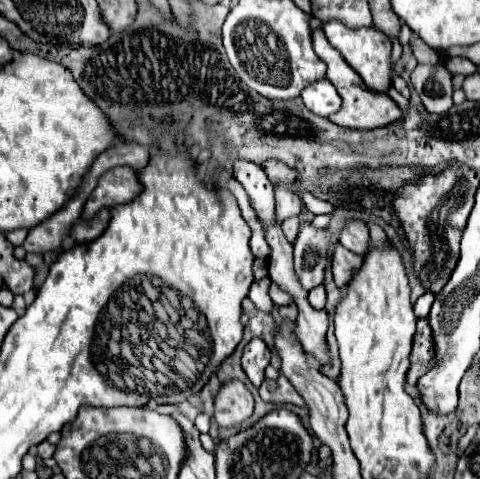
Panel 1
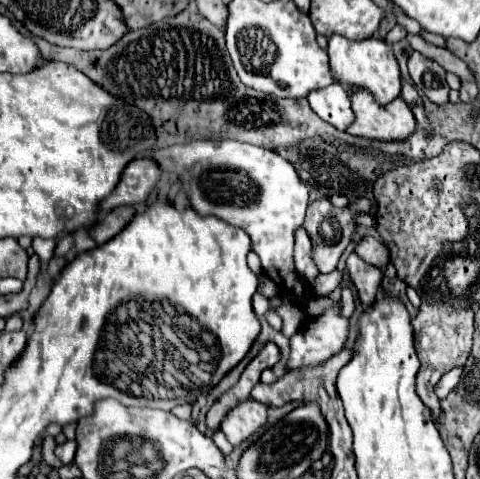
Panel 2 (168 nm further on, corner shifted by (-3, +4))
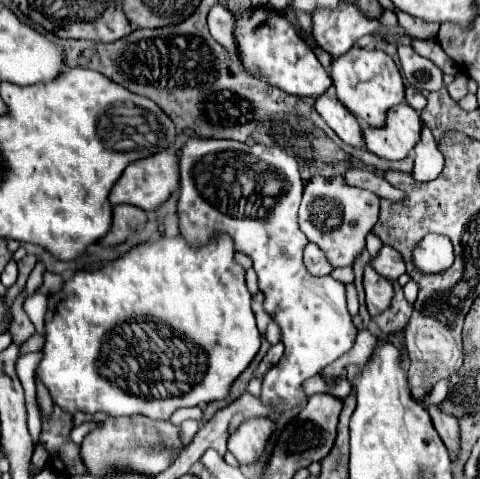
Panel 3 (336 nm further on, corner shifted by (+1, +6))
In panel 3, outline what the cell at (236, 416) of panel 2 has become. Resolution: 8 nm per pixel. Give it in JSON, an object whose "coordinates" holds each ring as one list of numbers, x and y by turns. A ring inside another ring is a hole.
{"coordinates":[[248,417,228,437,228,451,240,463,252,463,262,451,274,429,270,417]]}

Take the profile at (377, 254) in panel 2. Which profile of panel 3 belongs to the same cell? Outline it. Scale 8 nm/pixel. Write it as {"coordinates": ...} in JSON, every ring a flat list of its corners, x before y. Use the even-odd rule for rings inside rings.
{"coordinates":[[384,245,376,257,372,257,370,265,376,269,376,273,380,273,382,277,390,279,390,281,396,281,404,271,404,261,402,261,402,255,392,249,390,245]]}

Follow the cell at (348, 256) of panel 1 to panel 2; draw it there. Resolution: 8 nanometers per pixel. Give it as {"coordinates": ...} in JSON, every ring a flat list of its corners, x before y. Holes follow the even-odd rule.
{"coordinates":[[352,253,346,261,346,267,348,267,348,273,358,289,358,295,360,295,360,301,364,307,370,307,374,301,376,301,376,295,378,295,378,289,380,289,380,283,382,283,382,271,376,269,374,265,368,265,364,263,356,253]]}

